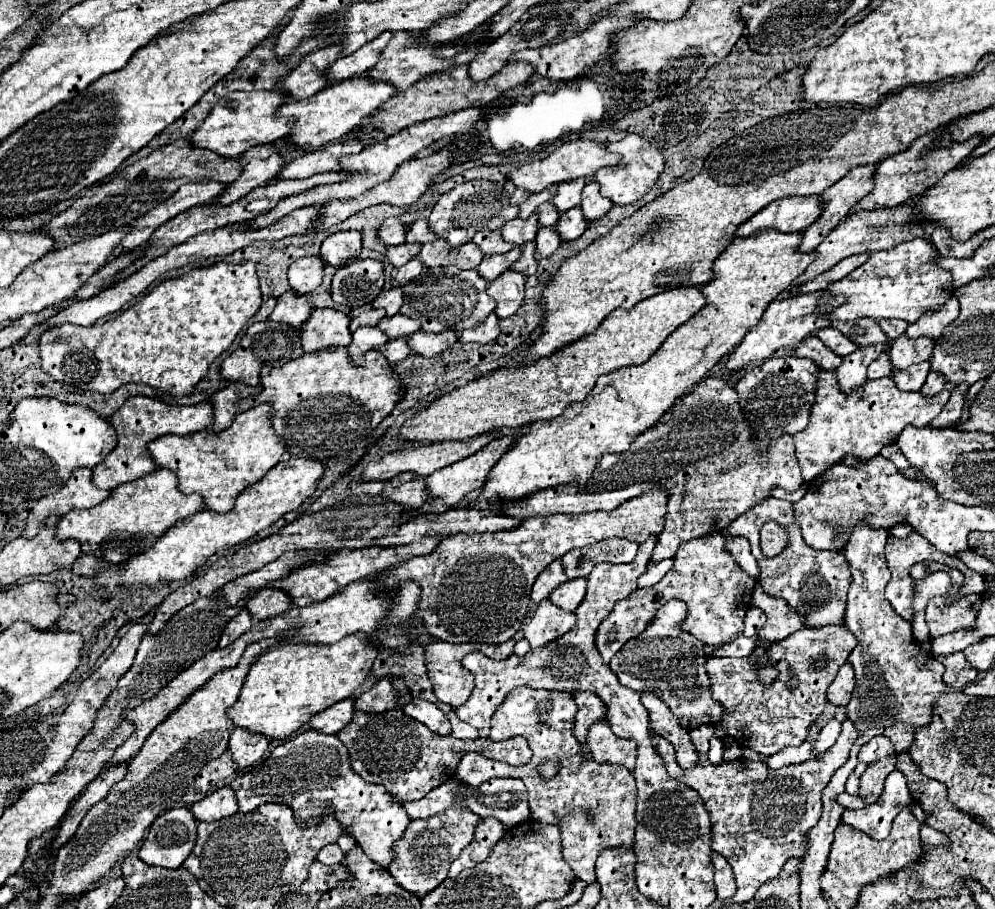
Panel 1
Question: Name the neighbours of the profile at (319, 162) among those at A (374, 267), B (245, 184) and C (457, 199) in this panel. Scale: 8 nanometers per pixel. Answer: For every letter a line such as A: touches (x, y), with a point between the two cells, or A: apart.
A: apart
B: touches (279, 171)
C: apart

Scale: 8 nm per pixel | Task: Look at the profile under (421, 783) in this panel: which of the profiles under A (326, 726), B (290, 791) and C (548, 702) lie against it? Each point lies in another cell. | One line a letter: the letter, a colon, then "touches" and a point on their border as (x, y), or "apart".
A: touches (349, 722)
B: touches (364, 778)
C: touches (514, 736)

